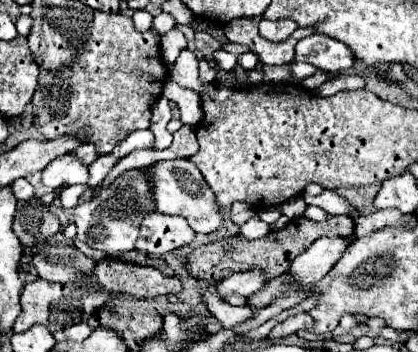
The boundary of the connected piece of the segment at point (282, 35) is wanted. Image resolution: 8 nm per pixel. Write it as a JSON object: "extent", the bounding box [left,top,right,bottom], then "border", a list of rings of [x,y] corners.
{"extent":[260,18,298,42],"border":[[[262,18],[260,36],[270,42],[284,42],[296,28],[298,28],[298,24],[294,24],[294,20],[266,20],[266,18]]]}

